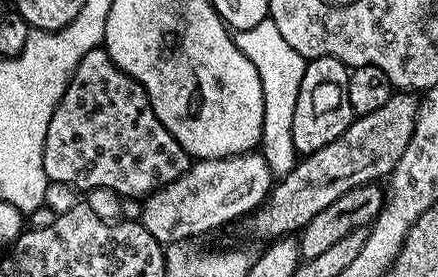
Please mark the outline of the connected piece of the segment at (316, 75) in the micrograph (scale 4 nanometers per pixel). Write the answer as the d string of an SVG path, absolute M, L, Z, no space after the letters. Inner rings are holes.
M331 56L306 60L292 121L292 145L299 157L311 156L316 150L324 150L328 142L336 142L356 119L352 102L348 102L349 77L348 65Z

